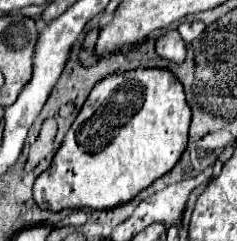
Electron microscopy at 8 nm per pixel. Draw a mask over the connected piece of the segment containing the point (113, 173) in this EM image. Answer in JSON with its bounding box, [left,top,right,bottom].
[34,68,192,212]

